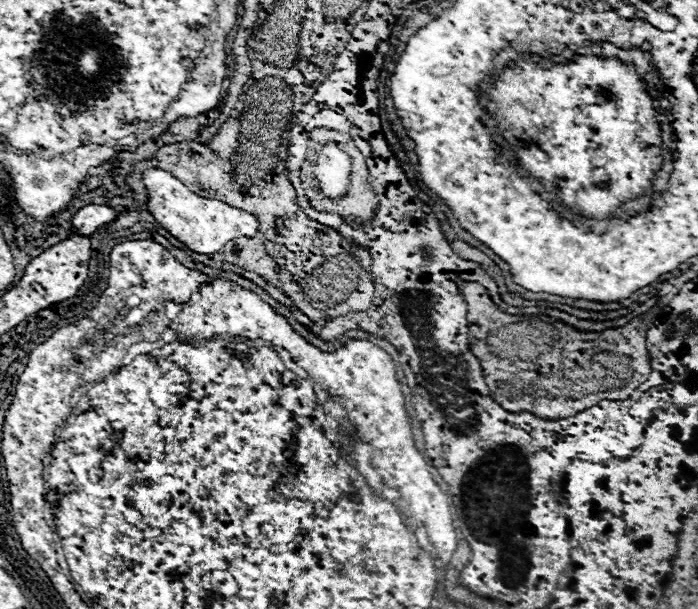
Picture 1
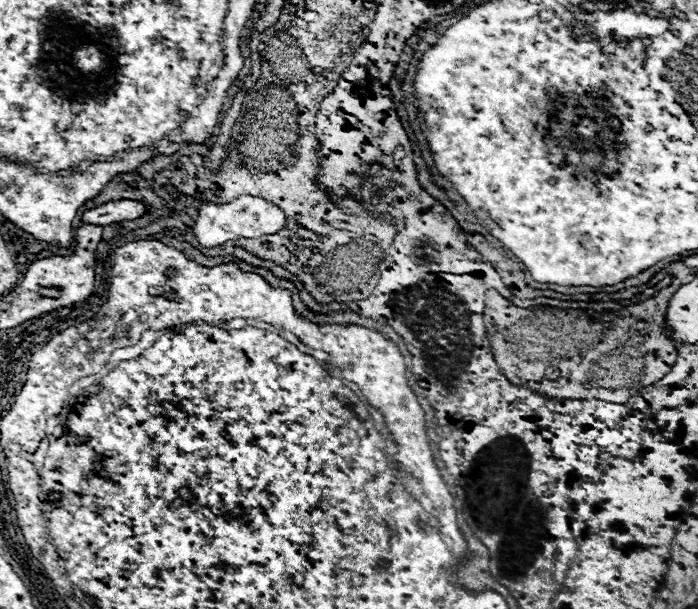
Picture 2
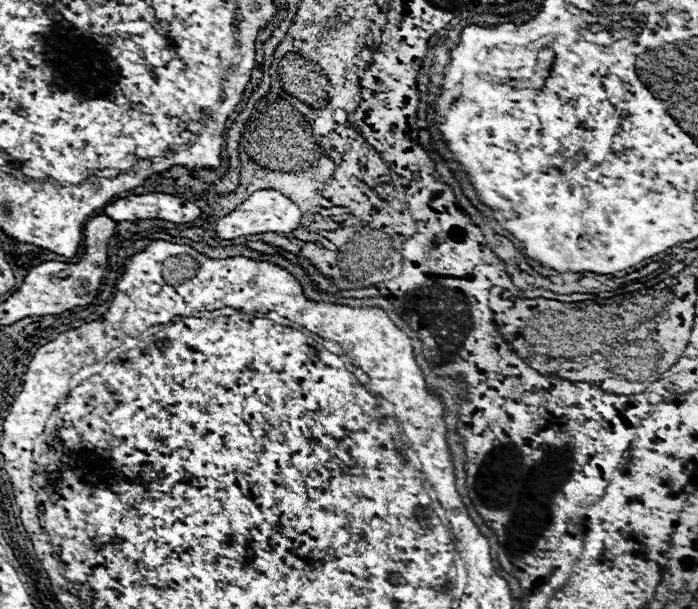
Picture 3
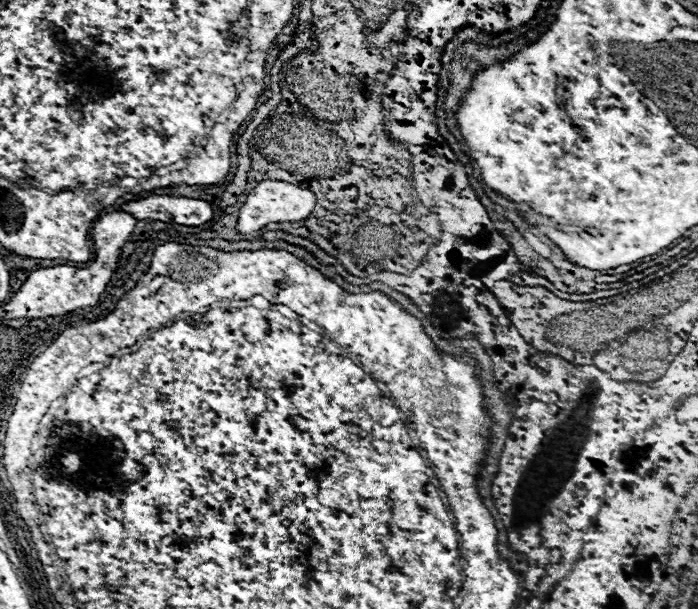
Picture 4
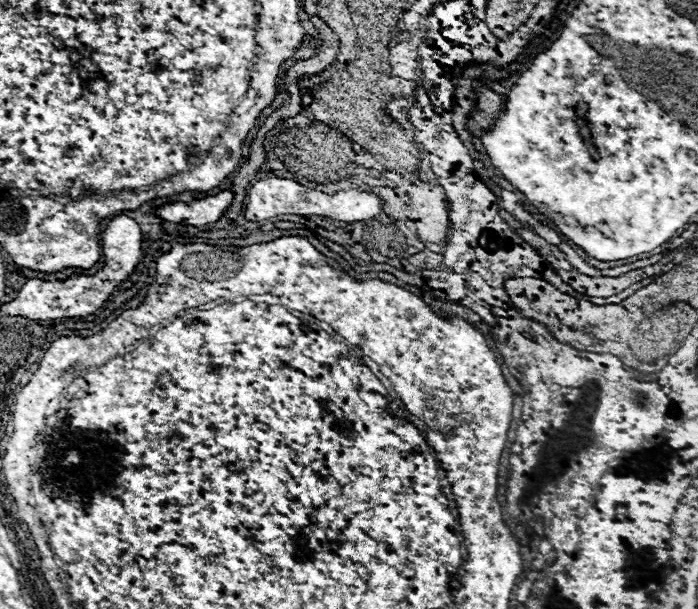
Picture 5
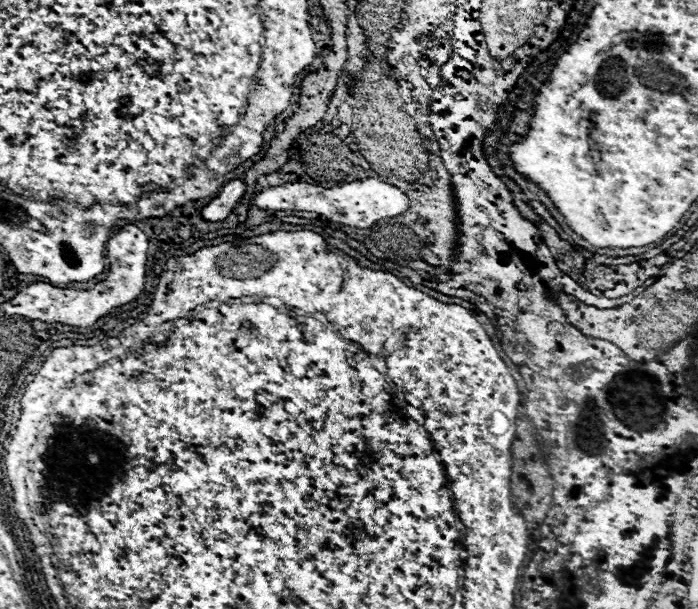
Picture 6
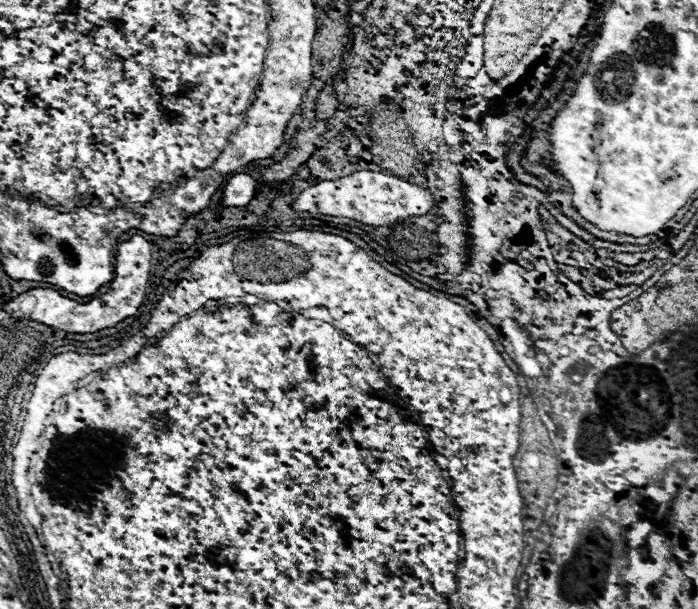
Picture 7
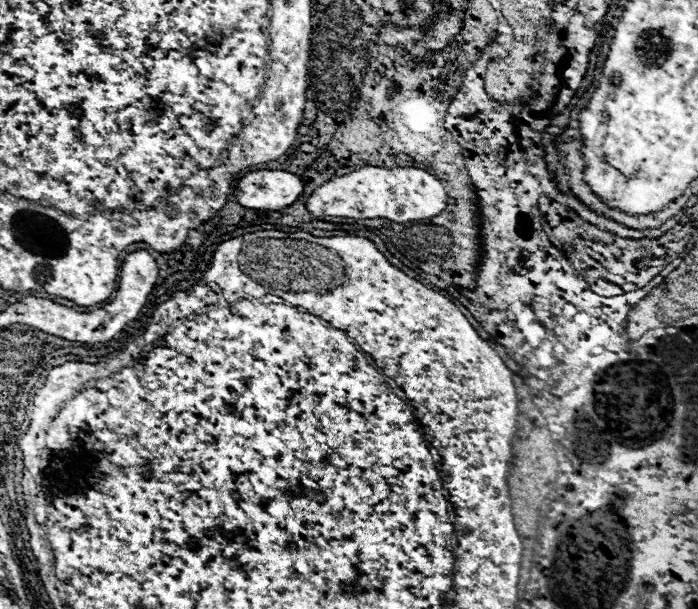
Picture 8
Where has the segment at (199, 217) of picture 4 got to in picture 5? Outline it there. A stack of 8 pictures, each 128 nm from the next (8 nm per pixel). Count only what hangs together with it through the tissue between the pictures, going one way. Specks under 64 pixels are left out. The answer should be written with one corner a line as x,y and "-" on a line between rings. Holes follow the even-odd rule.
224,190
216,196
208,196
202,200
194,200
190,204
184,202
174,202
174,204
164,204
156,210
156,214
168,222
176,224
188,224
188,226
202,226
220,220
220,216
230,208
234,200
232,190

